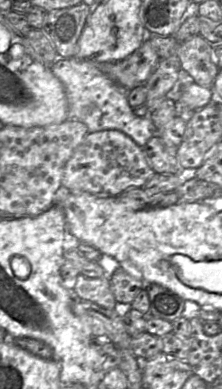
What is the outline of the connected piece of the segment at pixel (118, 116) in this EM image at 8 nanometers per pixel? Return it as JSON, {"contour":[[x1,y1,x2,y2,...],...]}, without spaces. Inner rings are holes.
{"contour":[[58,58,50,69,64,86,68,119,84,123,88,132,119,130,141,148,157,134,149,116,141,117,134,113,128,103,127,90,106,75,98,65,77,58]]}

